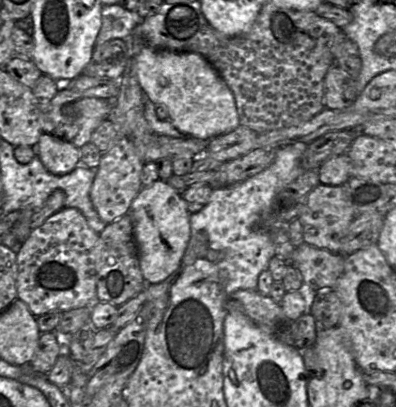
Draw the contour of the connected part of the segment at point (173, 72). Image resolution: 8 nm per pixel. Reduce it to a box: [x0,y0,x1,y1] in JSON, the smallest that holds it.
[135,46,240,140]

